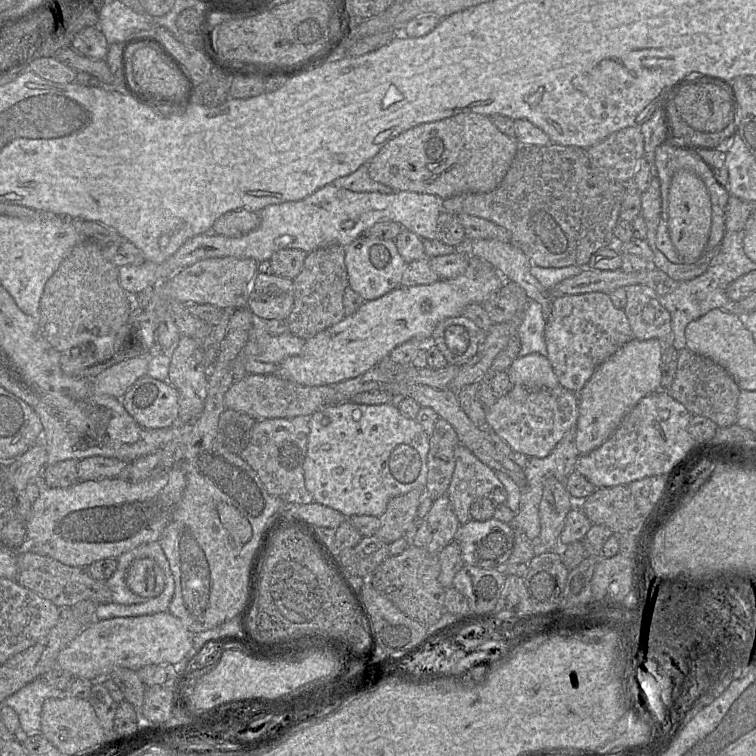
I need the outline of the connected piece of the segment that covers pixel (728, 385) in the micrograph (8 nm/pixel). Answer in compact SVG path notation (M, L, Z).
M687 347L678 352L678 366L669 394L692 414L711 419L718 427L737 423L737 403L741 389L730 373L714 360Z

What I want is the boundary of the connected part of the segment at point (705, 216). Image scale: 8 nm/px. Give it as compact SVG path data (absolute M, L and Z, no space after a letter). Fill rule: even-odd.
M680 169L671 179L668 194L668 231L682 264L695 263L705 252L712 223L712 207L704 182L693 172Z

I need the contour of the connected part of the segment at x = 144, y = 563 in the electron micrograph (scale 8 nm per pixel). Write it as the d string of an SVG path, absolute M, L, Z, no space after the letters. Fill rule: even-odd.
M151 558L134 560L126 573L129 589L146 599L159 596L165 587L165 576L158 564Z

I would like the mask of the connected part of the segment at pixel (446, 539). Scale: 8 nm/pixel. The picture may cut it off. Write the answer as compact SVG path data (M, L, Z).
M447 493L433 502L426 520L431 531L431 540L425 549L431 554L439 554L445 546L455 539L456 532L461 525Z

